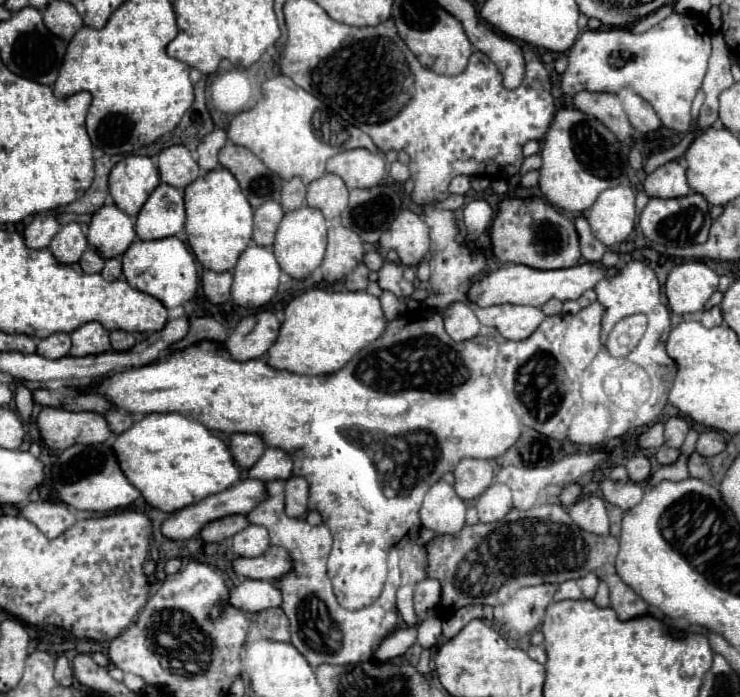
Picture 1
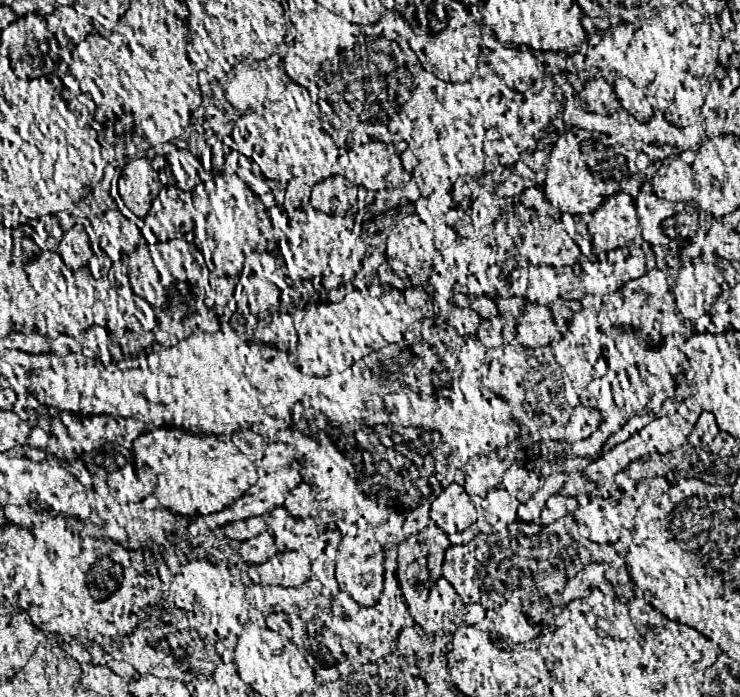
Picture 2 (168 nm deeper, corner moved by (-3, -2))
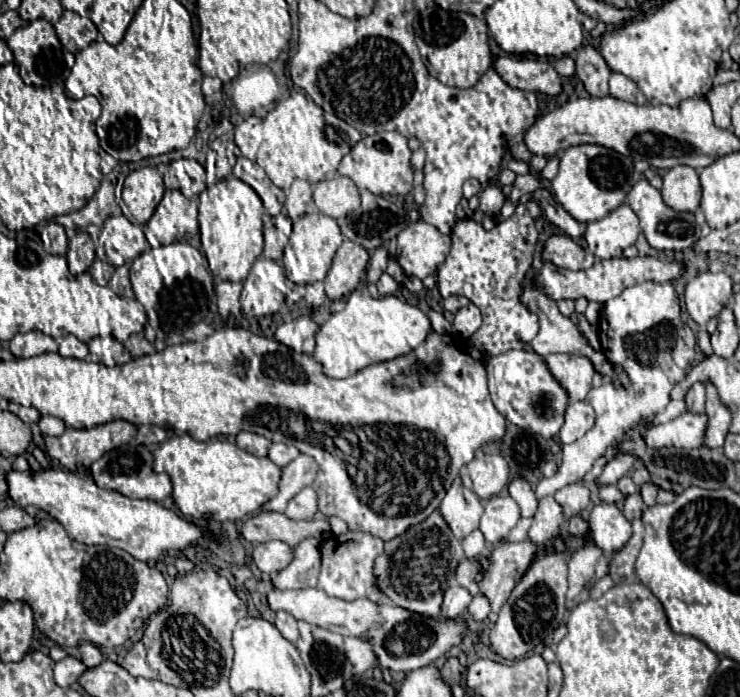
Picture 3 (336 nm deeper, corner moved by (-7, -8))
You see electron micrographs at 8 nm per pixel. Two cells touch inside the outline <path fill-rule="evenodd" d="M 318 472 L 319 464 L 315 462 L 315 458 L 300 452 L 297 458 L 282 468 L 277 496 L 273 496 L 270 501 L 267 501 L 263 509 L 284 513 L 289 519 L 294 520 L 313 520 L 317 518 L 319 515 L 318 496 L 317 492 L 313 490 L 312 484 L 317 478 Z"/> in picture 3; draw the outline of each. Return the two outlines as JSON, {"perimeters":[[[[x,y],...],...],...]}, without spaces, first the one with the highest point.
{"perimeters":[[[[300,452],[297,458],[282,468],[277,496],[267,501],[263,509],[284,513],[289,500],[293,499],[303,488],[312,486],[318,472],[319,464],[315,462],[315,458]]],[[[313,486],[305,487],[289,500],[284,515],[294,520],[313,520],[319,515],[318,496]]]]}

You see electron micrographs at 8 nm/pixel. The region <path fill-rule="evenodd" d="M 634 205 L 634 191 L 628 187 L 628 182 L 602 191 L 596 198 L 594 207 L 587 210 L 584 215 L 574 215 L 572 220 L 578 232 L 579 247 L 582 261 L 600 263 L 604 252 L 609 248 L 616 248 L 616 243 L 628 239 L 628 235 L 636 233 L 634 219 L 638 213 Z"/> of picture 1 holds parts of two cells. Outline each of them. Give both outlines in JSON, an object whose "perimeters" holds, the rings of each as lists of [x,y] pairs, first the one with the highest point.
{"perimeters":[[[[628,182],[602,191],[594,207],[586,212],[593,237],[608,249],[618,247],[616,243],[622,243],[630,233],[631,237],[636,233],[636,208],[634,191],[628,187]]],[[[586,214],[572,217],[576,232],[578,232],[579,247],[582,261],[600,263],[604,252],[608,249],[593,237]]]]}

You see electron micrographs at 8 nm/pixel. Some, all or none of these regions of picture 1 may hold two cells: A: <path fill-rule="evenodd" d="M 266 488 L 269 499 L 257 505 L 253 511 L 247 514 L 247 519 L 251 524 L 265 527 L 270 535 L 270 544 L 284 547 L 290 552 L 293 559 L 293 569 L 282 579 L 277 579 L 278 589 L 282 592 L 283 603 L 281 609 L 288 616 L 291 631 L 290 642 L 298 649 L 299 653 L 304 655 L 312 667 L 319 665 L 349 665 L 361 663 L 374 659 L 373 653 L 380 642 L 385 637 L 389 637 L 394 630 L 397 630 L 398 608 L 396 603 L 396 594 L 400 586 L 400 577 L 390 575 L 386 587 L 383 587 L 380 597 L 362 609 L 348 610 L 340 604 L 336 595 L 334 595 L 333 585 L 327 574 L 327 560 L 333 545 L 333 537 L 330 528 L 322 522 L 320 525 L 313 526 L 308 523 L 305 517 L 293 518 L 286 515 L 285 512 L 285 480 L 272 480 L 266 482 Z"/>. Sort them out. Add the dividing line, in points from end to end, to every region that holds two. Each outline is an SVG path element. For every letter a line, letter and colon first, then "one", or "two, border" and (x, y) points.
A: one

